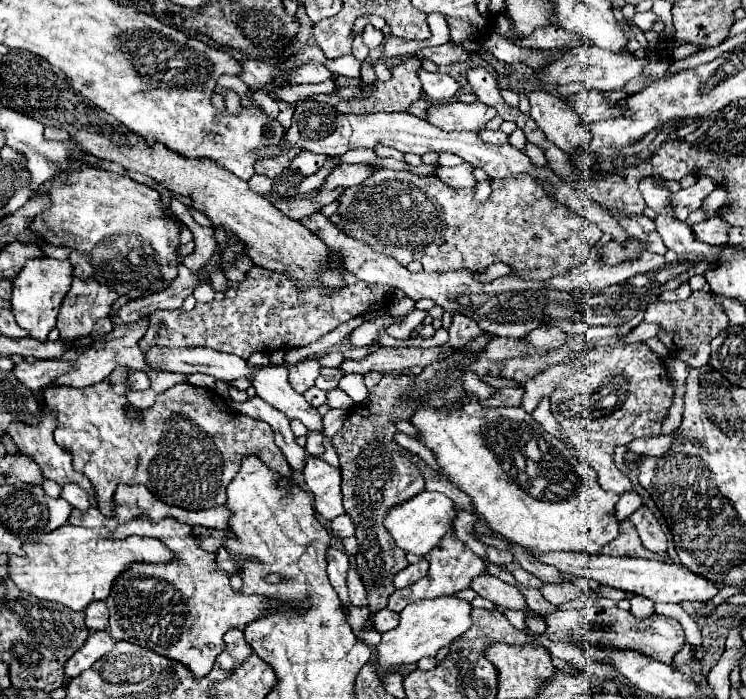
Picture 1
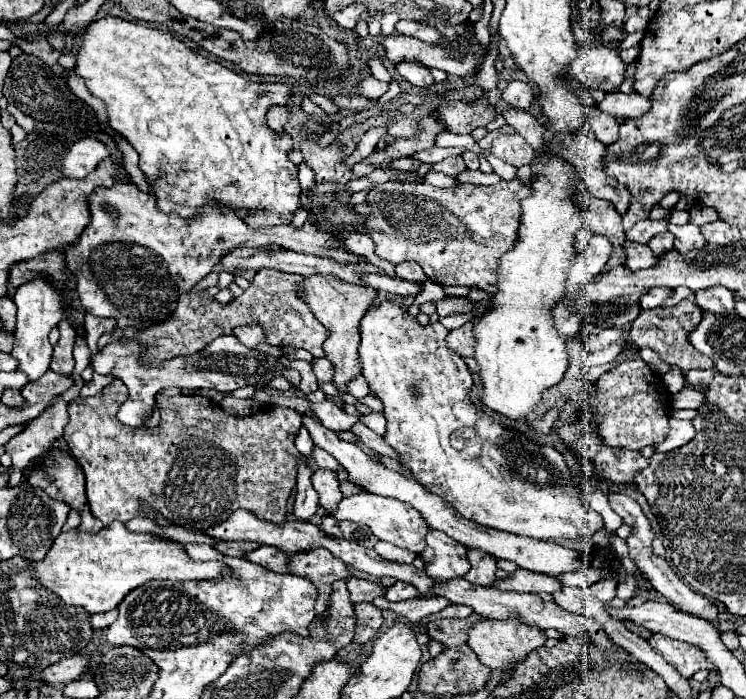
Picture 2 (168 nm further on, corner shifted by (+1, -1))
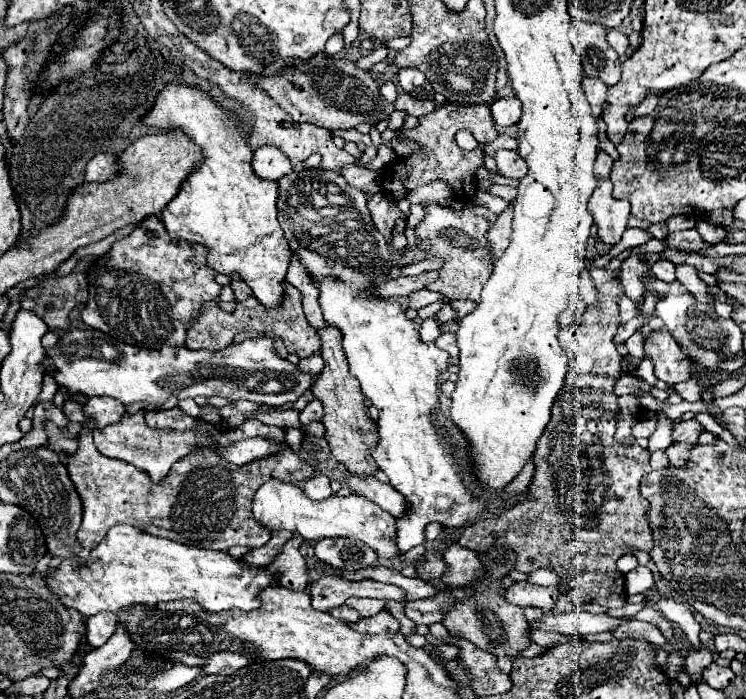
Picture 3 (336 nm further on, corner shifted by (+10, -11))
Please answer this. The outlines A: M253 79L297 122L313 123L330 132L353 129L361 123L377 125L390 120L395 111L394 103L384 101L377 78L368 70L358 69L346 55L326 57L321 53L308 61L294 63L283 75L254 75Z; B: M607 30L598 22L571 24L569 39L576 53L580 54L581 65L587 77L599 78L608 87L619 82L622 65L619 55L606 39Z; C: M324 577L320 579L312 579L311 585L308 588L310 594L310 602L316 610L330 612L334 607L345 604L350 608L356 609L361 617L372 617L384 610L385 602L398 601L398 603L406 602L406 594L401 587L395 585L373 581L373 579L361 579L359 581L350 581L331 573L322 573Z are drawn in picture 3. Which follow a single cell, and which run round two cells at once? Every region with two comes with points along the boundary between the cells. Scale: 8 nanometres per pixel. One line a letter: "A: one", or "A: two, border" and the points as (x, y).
A: one
B: one
C: two, border (385, 601), (378, 598), (351, 596), (345, 603)

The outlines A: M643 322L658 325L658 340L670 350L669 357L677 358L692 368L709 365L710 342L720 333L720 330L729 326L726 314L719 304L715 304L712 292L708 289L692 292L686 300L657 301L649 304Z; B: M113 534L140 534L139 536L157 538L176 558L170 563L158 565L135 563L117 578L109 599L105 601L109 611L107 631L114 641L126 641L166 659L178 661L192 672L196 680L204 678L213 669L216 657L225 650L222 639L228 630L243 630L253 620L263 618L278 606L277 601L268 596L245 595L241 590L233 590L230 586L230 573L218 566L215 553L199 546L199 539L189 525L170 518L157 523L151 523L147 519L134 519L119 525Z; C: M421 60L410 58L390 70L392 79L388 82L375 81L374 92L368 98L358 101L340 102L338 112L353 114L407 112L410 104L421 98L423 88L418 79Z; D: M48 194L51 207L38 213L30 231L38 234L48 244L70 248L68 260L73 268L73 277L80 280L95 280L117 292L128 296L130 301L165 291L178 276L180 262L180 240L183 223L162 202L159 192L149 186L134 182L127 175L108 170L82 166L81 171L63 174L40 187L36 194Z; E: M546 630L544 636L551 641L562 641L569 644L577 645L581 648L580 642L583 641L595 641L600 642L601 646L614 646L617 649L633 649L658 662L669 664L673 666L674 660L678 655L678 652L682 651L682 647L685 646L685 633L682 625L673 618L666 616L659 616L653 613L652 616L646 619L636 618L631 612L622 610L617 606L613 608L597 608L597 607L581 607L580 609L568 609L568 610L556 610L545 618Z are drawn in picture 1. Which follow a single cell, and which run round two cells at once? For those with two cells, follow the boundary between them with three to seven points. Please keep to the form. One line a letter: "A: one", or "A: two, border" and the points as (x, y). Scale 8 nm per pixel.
A: one
B: one
C: one
D: one
E: one

